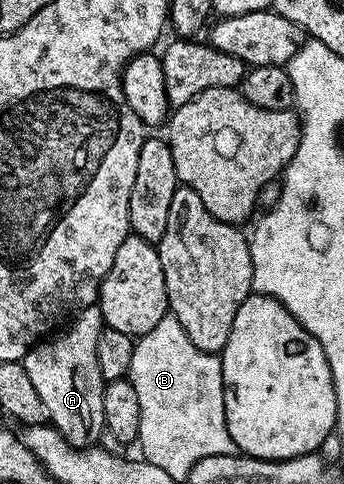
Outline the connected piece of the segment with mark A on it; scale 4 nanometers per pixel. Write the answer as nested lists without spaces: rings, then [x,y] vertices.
[[[100,304],[87,305],[60,330],[62,333],[58,337],[50,336],[48,339],[38,341],[23,359],[27,375],[35,391],[39,391],[39,399],[45,408],[48,424],[64,437],[68,445],[74,445],[76,449],[96,446],[100,433],[105,429],[103,391],[107,383],[99,371],[99,358],[95,355],[95,343],[99,343],[99,335],[106,328]]]

